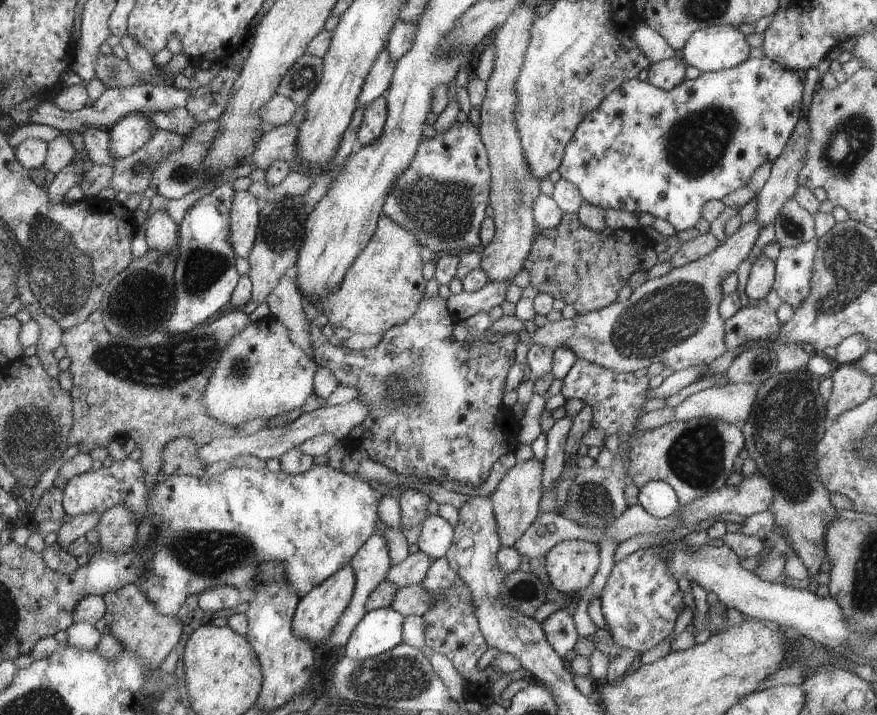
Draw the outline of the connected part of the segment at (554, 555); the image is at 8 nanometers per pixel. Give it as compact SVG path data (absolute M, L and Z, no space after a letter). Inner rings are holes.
M581 540L559 542L543 558L552 587L565 596L591 588L601 562L599 544Z

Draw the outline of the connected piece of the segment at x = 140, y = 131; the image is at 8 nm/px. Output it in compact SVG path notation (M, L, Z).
M132 113L119 120L111 129L110 154L117 160L142 148L154 134L154 127L142 113Z

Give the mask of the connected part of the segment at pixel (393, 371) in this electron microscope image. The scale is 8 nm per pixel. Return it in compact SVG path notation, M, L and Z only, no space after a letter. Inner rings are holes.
M440 295L423 298L408 322L383 332L382 342L376 348L362 351L333 346L321 328L315 322L312 323L313 360L317 366L330 370L340 385L355 388L356 398L368 406L368 416L364 422L354 427L344 438L346 451L361 449L374 462L408 478L456 480L474 488L486 482L496 460L502 454L510 453L502 394L506 388L506 376L514 362L514 350L520 340L517 333L508 332L494 343L479 340L458 342L452 336L457 322L458 318L448 311L447 302ZM396 408L402 408L406 414L410 410L410 422L384 422L384 418L394 414Z

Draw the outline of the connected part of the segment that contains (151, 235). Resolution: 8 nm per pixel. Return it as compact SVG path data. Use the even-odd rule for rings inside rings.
M156 210L148 215L146 221L146 240L149 250L156 250L162 254L176 252L179 243L178 225L168 212Z

